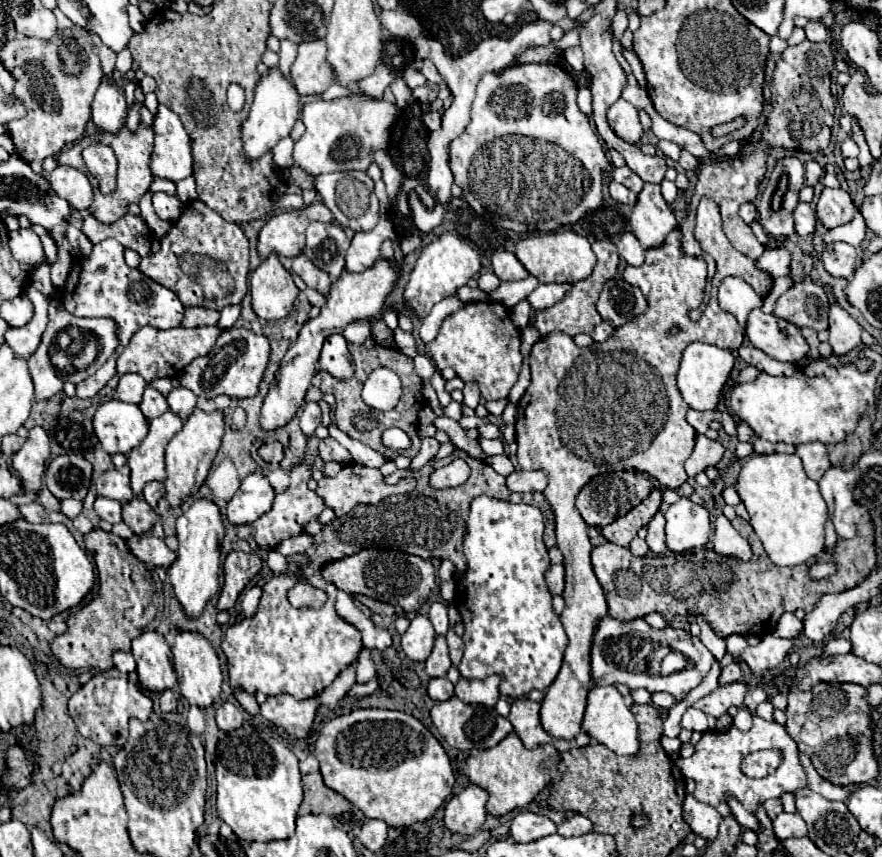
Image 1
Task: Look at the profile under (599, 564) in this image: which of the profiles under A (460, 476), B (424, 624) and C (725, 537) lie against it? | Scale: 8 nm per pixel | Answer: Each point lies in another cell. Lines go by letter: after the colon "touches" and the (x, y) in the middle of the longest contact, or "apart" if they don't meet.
A: apart
B: apart
C: touches (717, 554)

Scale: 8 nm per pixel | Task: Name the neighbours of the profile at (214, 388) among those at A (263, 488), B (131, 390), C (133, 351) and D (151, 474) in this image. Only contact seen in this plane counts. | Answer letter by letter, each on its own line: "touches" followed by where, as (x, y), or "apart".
A: apart
B: apart
C: touches (199, 356)
D: apart

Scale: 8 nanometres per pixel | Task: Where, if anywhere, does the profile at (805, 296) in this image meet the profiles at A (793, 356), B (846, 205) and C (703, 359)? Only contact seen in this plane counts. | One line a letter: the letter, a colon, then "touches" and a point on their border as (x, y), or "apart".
A: touches (786, 320)
B: apart
C: apart

